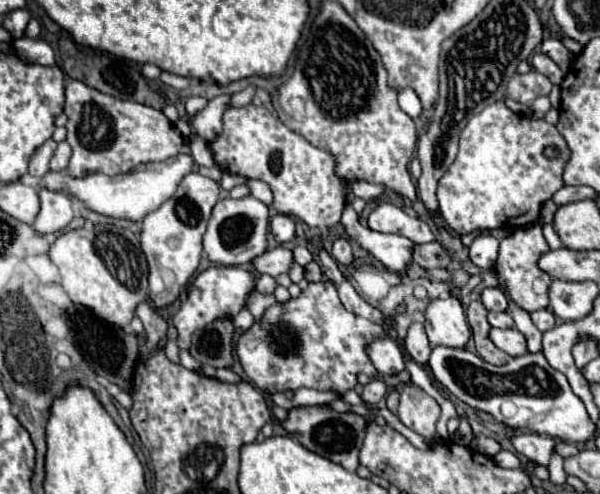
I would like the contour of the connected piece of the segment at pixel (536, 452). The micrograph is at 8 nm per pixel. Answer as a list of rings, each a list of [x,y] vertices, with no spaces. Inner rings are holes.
[[[537,433],[517,435],[513,439],[513,445],[515,445],[517,453],[521,453],[523,457],[527,457],[529,461],[539,463],[539,465],[547,465],[547,457],[551,457],[555,451],[555,441],[551,437],[537,435]]]

